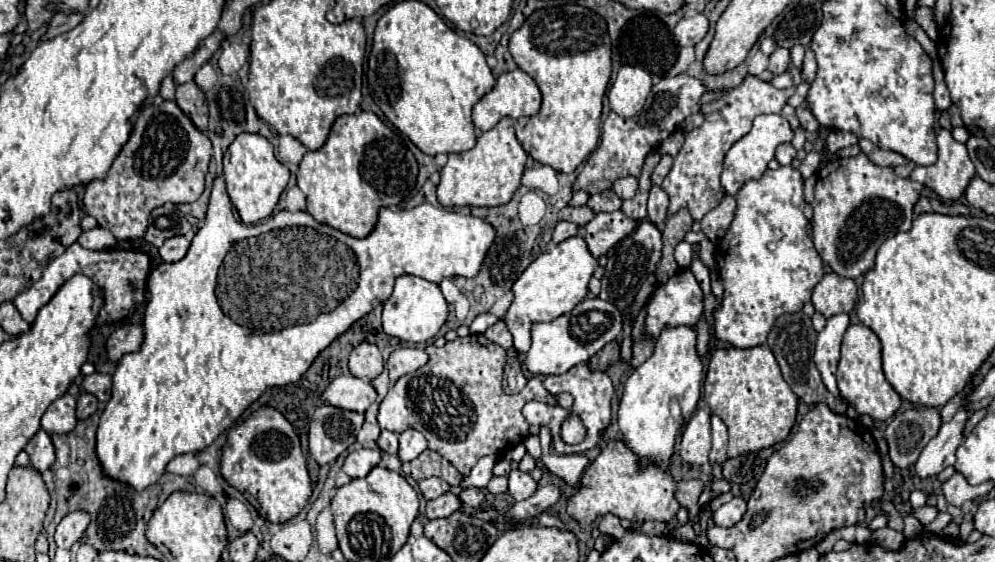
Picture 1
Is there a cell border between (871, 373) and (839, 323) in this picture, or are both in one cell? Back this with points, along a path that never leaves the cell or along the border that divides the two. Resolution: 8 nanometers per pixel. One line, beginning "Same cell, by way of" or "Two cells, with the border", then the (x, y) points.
Two cells, with the border (841, 398), (841, 392), (839, 392), (836, 379), (840, 360), (840, 345), (847, 328), (849, 328), (852, 322)

